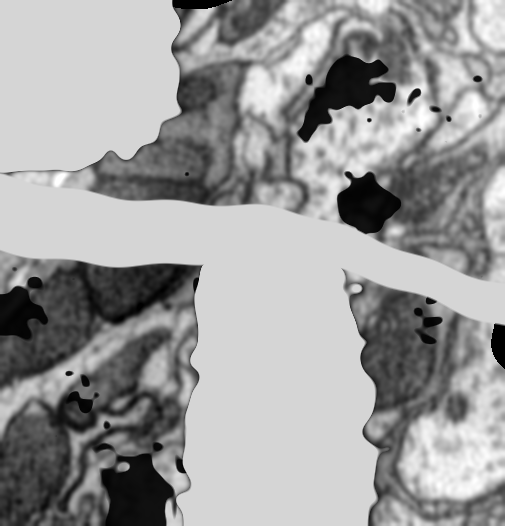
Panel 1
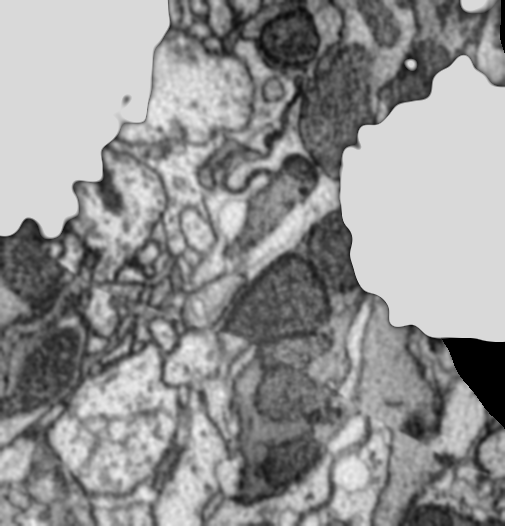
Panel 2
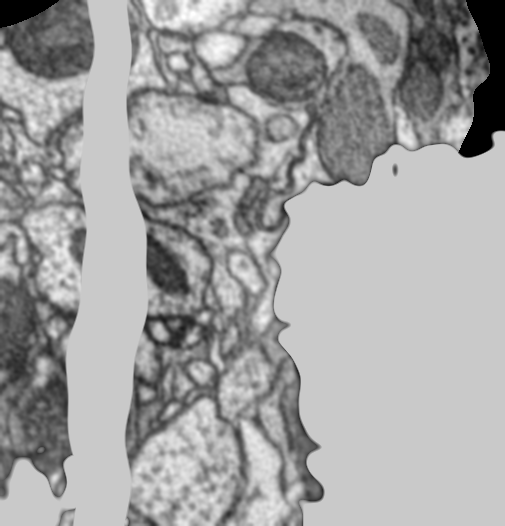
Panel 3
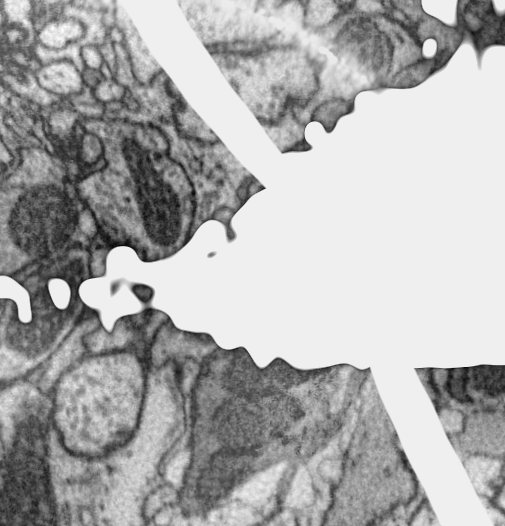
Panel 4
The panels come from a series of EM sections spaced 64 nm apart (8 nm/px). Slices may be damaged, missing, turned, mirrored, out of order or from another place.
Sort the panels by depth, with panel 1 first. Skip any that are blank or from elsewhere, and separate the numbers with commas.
1, 2, 3, 4

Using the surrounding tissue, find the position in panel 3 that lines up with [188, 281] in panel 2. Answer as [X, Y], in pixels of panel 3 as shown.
[254, 328]

